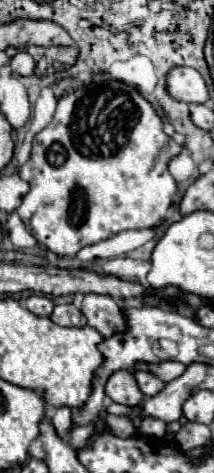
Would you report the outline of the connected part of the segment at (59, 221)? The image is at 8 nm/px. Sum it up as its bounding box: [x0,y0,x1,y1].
[16,80,182,256]

